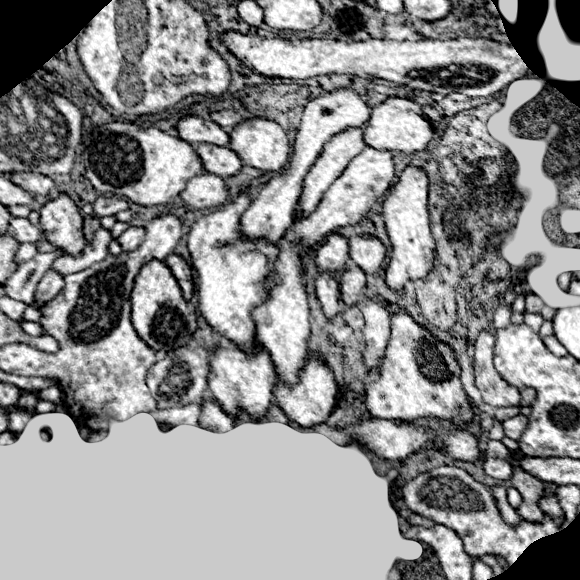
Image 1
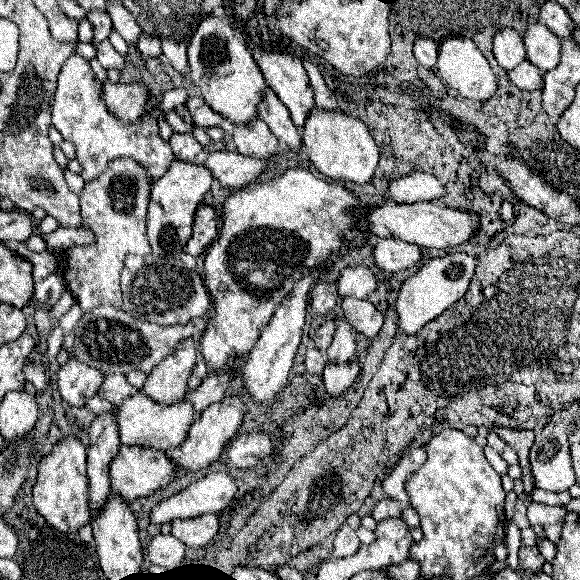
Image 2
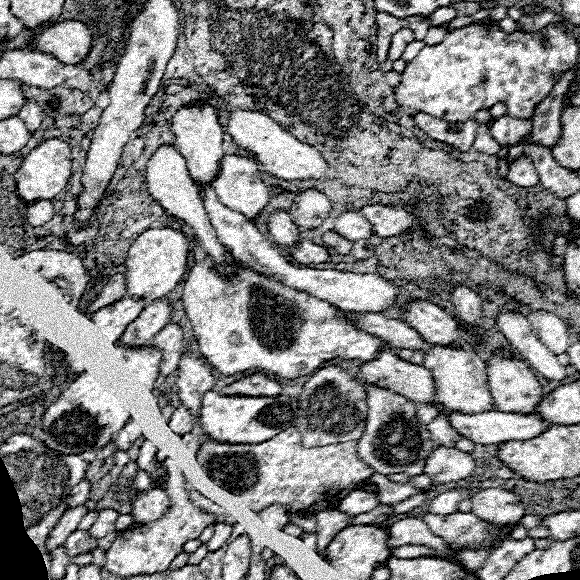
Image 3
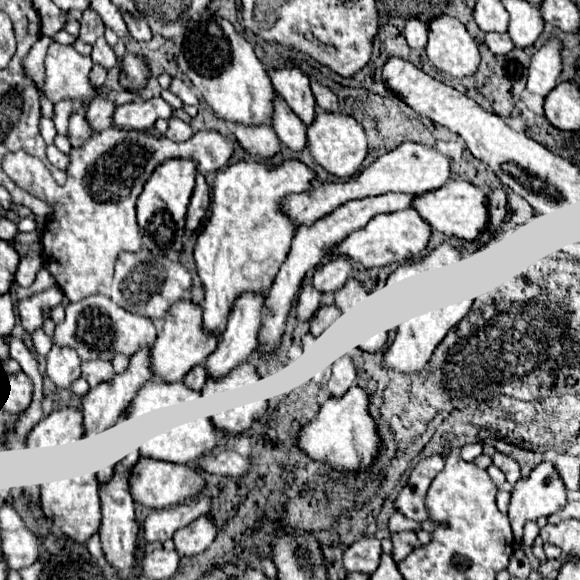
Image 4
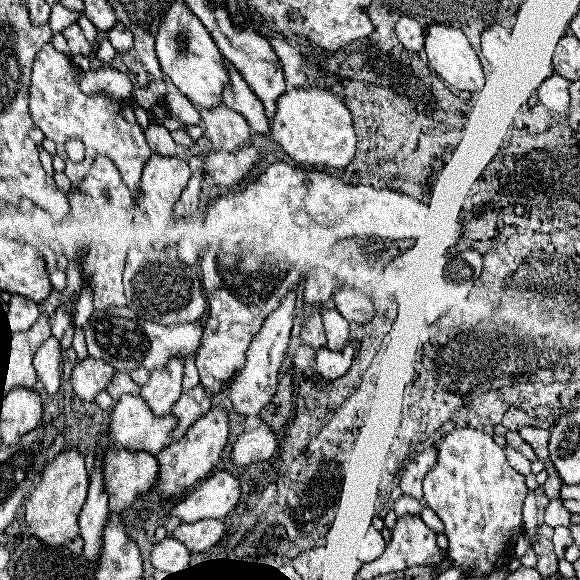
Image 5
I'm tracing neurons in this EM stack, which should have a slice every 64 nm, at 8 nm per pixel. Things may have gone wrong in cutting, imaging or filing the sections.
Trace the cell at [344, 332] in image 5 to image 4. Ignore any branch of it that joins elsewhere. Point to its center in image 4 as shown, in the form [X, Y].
[344, 370]

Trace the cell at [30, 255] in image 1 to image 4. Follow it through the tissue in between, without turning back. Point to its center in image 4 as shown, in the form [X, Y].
[98, 76]

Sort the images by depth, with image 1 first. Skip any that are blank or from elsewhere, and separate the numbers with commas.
1, 4, 3, 2, 5

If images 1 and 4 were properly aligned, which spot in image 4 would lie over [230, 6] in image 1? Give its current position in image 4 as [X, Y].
[399, 17]

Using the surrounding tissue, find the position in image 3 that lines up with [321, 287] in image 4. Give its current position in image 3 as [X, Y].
[305, 245]

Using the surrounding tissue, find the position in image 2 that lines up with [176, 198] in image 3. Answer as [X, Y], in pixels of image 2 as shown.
[398, 190]

